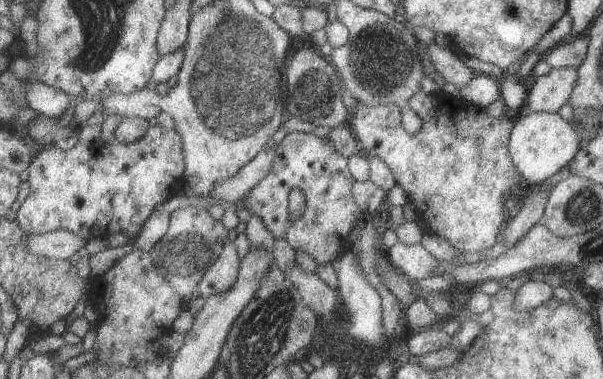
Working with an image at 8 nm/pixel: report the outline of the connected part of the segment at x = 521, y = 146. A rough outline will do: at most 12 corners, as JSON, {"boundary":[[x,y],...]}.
{"boundary":[[556,112],[520,116],[508,155],[533,186],[572,161],[579,139]]}

